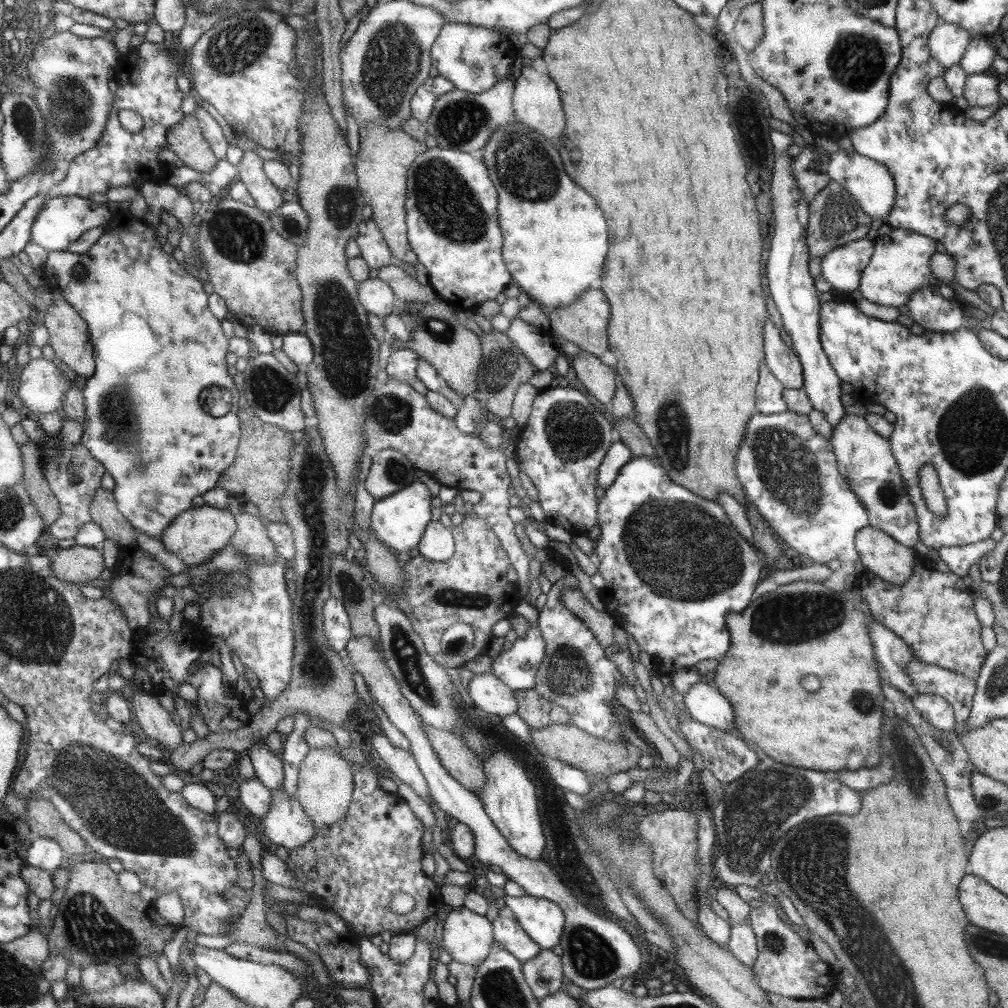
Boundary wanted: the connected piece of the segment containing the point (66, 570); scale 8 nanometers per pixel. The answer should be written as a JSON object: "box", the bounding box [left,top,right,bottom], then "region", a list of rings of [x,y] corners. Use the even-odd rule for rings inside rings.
{"box":[52,544,106,587],"region":[[[80,544],[59,549],[58,558],[52,565],[62,581],[72,581],[80,587],[102,578],[102,572],[106,572],[106,558],[101,547]]]}

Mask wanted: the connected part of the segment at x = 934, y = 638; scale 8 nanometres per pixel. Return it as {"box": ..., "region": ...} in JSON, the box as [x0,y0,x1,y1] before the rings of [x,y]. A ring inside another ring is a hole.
{"box":[862,554,987,680],"region":[[[918,554],[912,576],[904,584],[892,584],[876,577],[872,584],[862,588],[862,598],[866,598],[866,605],[871,610],[873,620],[880,622],[902,638],[918,661],[960,672],[966,678],[976,680],[979,678],[983,664],[987,661],[986,648],[982,646],[980,640],[982,624],[978,622],[974,612],[974,596],[966,588],[964,590],[958,588],[958,580],[960,578],[954,576],[946,566],[938,568],[938,564],[934,564],[932,559]]]}

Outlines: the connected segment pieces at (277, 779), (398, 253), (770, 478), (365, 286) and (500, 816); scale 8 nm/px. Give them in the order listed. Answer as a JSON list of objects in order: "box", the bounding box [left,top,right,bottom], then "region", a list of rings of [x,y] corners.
[{"box":[248,745,284,790],"region":[[[254,745],[248,750],[256,778],[270,790],[281,790],[284,786],[283,763],[278,755],[274,755],[268,746]]]},{"box":[355,125,427,264],"region":[[[367,125],[360,129],[360,151],[355,159],[355,173],[359,174],[359,186],[364,200],[372,209],[372,220],[378,224],[397,264],[418,264],[417,255],[410,247],[405,200],[407,194],[407,173],[422,152],[427,150],[425,142],[417,142],[402,130],[390,131],[381,125]]]},{"box":[736,410,870,565],"region":[[[790,410],[780,414],[765,415],[756,412],[748,421],[747,434],[736,455],[736,472],[747,498],[762,514],[767,525],[796,552],[812,558],[814,563],[826,565],[837,558],[840,562],[853,562],[860,559],[855,548],[855,536],[863,527],[870,525],[868,510],[860,498],[851,490],[846,478],[839,472],[834,446],[831,440],[822,438],[814,428],[808,415]]]},{"box":[359,277,396,320],"region":[[[376,277],[359,281],[359,300],[369,314],[374,314],[380,320],[395,313],[396,296],[392,287]]]},{"box":[478,748,546,860],"region":[[[498,748],[488,750],[488,754],[482,760],[487,779],[478,797],[483,801],[488,816],[520,856],[530,860],[540,859],[546,846],[546,836],[542,831],[542,820],[538,814],[538,798],[534,792],[534,784],[528,780],[524,768],[518,766],[512,756],[508,756]]]}]

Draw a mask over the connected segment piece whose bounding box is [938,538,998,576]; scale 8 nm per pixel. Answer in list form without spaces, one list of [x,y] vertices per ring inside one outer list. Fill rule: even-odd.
[[[988,538],[968,545],[940,547],[938,551],[940,558],[950,565],[952,572],[968,576],[970,566],[976,564],[986,552],[994,550],[996,543],[998,542]]]

